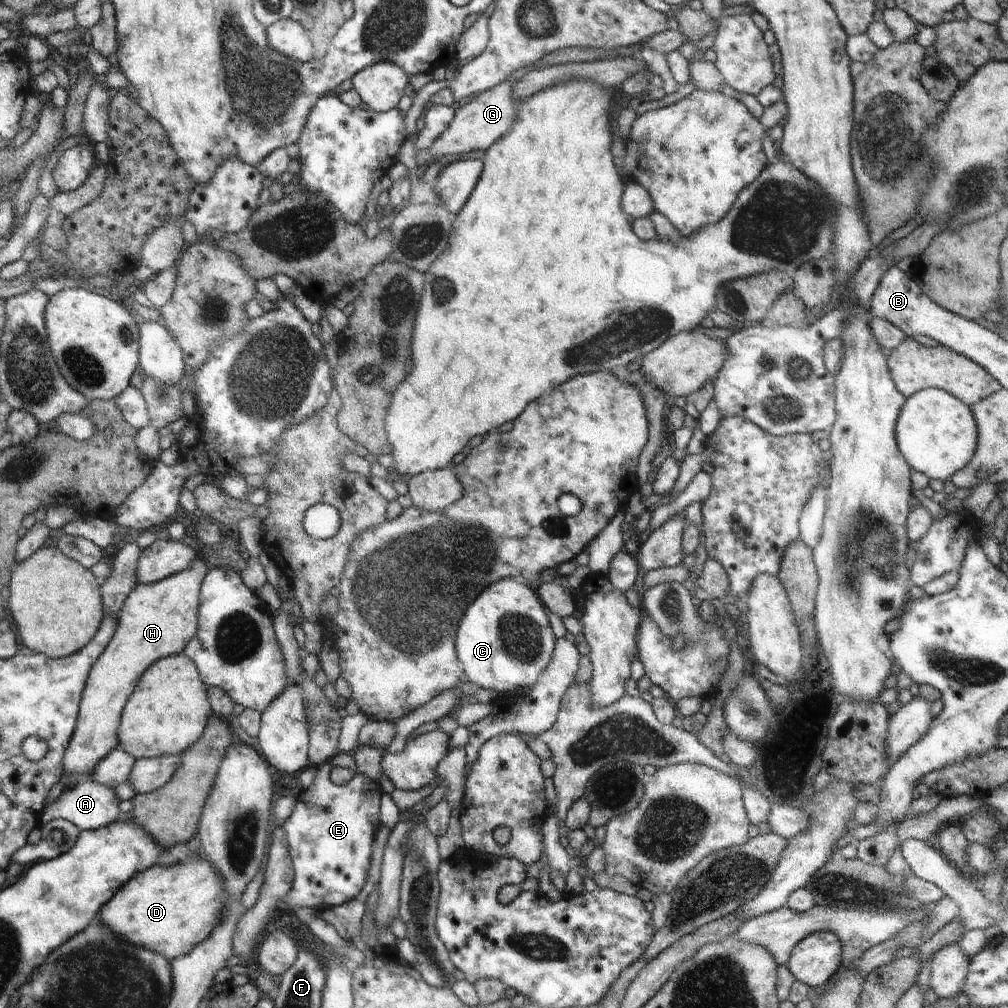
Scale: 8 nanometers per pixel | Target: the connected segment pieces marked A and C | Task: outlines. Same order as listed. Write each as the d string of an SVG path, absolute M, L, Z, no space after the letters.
M86 779L69 786L44 809L43 823L52 819L66 819L75 824L80 831L93 831L111 825L119 818L119 797L112 787Z
M510 577L493 581L472 606L463 614L460 621L458 633L455 636L455 645L458 647L459 661L464 663L465 678L472 685L486 688L489 691L496 691L503 697L503 692L531 686L538 680L540 672L548 664L554 646L554 636L548 626L548 614L544 605L536 594L520 582Z

